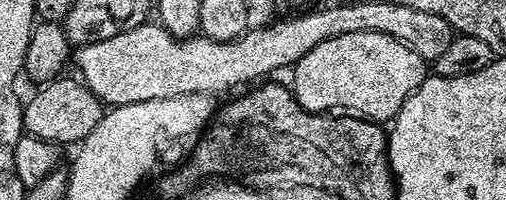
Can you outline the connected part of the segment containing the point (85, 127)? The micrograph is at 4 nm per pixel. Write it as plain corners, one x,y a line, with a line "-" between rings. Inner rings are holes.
61,76
53,78
51,82
45,82
39,87
40,90
32,99
25,101
24,105
24,128
25,131
34,136
38,136
47,142
65,144
73,142
79,144
83,142
90,132
102,120
106,112
105,103
94,96
90,87
75,77

